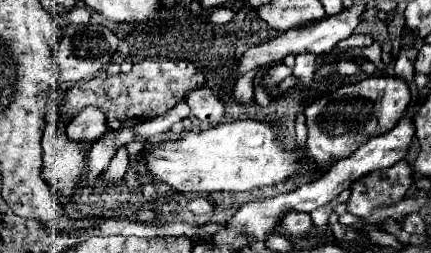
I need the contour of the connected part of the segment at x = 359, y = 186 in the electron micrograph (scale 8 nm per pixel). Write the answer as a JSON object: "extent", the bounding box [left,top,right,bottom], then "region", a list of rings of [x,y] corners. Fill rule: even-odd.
{"extent":[346,161,414,217],"region":[[[400,161],[394,169],[380,169],[368,173],[364,179],[352,183],[352,193],[346,211],[356,217],[368,217],[378,205],[398,203],[414,183],[414,171],[408,161]]]}

